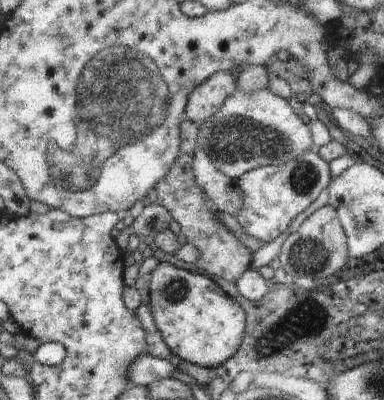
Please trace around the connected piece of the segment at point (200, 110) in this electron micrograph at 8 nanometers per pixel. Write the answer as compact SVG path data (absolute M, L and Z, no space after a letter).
M220 71L211 74L190 93L184 117L193 123L204 122L218 112L224 101L237 91L236 74Z

